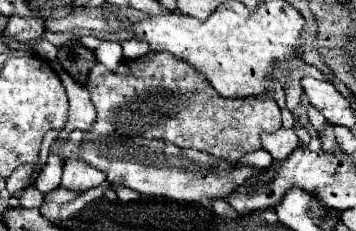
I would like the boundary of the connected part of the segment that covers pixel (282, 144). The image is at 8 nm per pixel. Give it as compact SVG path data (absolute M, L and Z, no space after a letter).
M279 129L277 133L263 133L261 145L263 149L273 157L273 161L283 161L287 155L291 155L293 149L297 149L297 135L293 129Z

